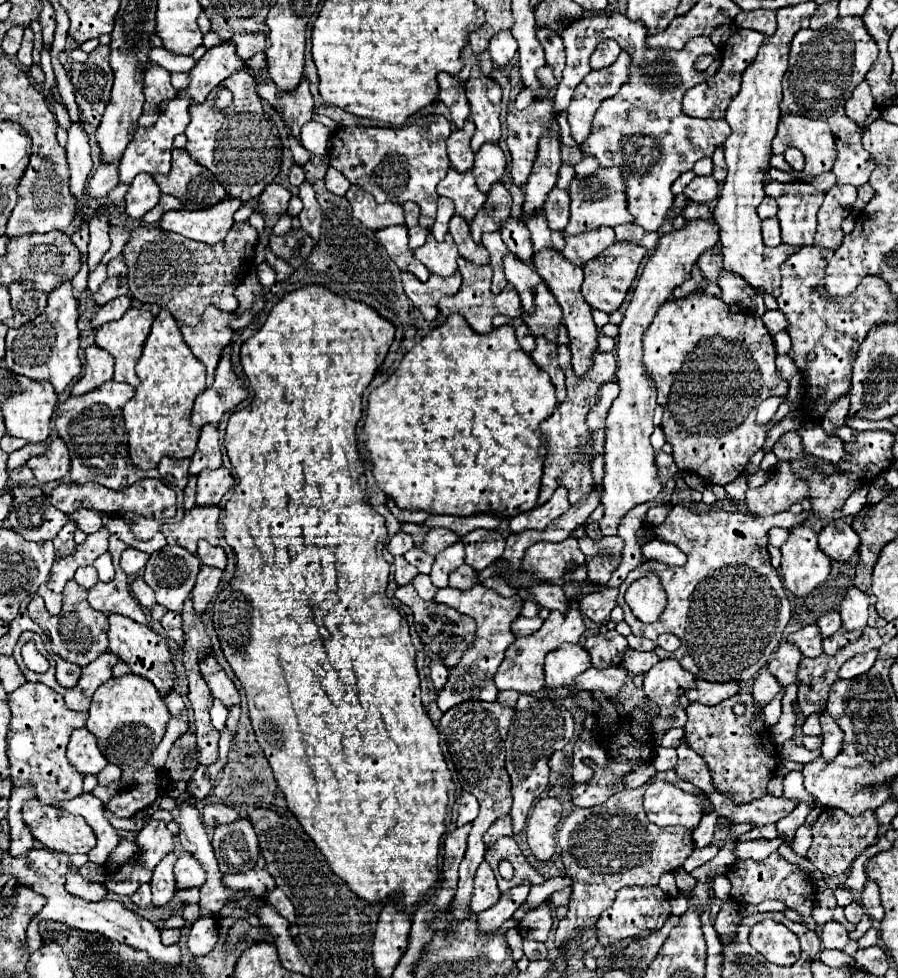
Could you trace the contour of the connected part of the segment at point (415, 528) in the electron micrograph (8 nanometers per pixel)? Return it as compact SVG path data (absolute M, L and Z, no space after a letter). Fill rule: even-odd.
M402 523L402 531L410 533L414 537L414 543L416 545L422 545L424 543L424 537L426 537L424 525L418 525L418 523Z

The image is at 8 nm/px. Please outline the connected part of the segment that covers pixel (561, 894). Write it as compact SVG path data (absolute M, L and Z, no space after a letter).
M566 887L566 889L556 891L550 895L550 903L552 903L554 907L560 907L560 905L566 907L568 901L570 901L570 895L572 895L572 887Z

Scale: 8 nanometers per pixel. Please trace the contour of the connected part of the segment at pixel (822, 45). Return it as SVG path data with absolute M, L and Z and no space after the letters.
M860 17L836 19L818 31L800 29L792 39L790 67L786 71L786 89L780 103L782 113L800 113L810 119L824 119L836 139L838 161L832 168L836 175L836 185L860 187L868 181L874 171L874 159L862 147L862 129L850 121L844 113L844 105L858 83L864 81L866 73L872 69L878 57L878 47L868 35Z

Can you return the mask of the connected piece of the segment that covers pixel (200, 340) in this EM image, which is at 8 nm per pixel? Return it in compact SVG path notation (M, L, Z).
M208 305L202 315L202 321L196 327L180 327L186 345L192 349L194 357L206 365L206 387L214 381L214 371L220 363L220 353L232 343L234 329L230 323L238 317L238 313L224 313L216 305Z

